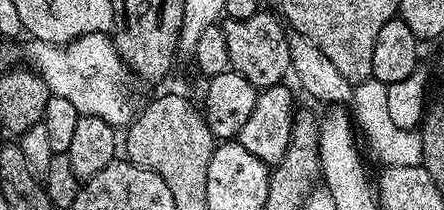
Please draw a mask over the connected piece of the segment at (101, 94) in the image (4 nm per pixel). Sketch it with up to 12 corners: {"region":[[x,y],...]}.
{"region":[[109,34],[30,39],[51,95],[115,129],[133,120],[132,72]]}

